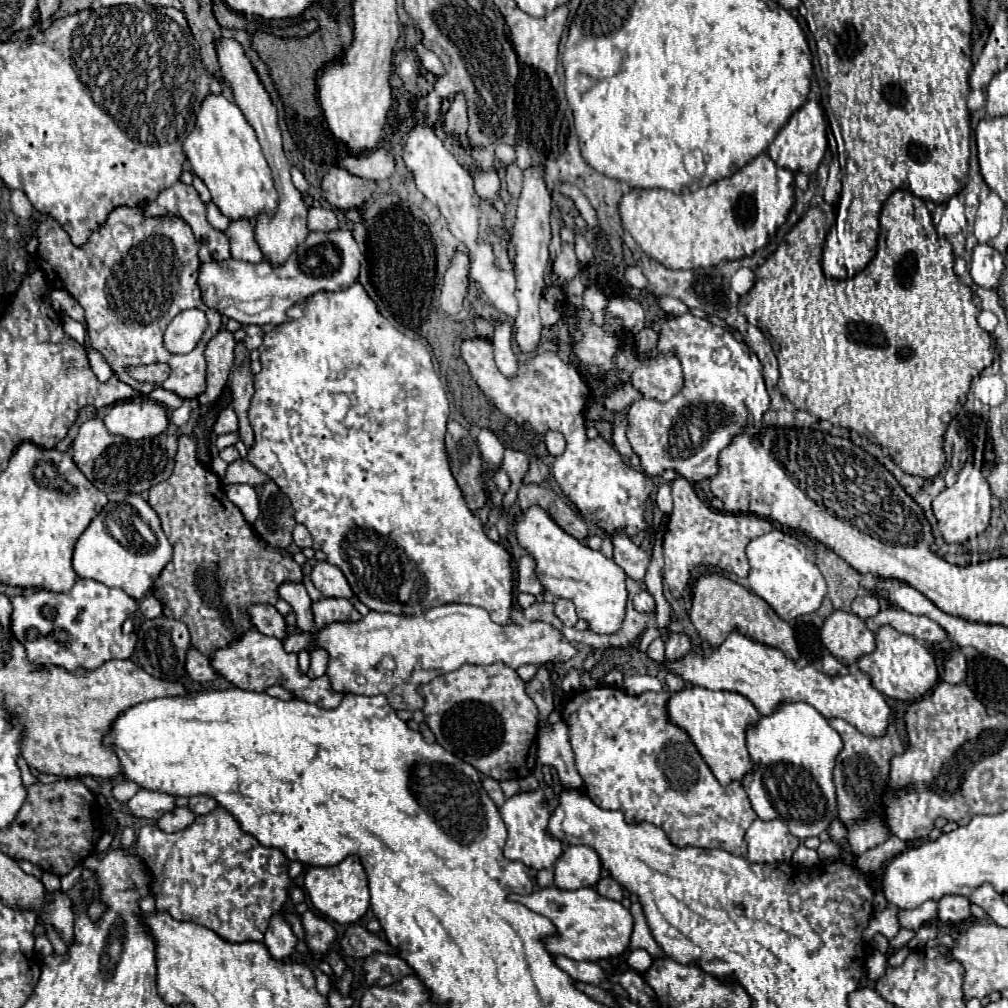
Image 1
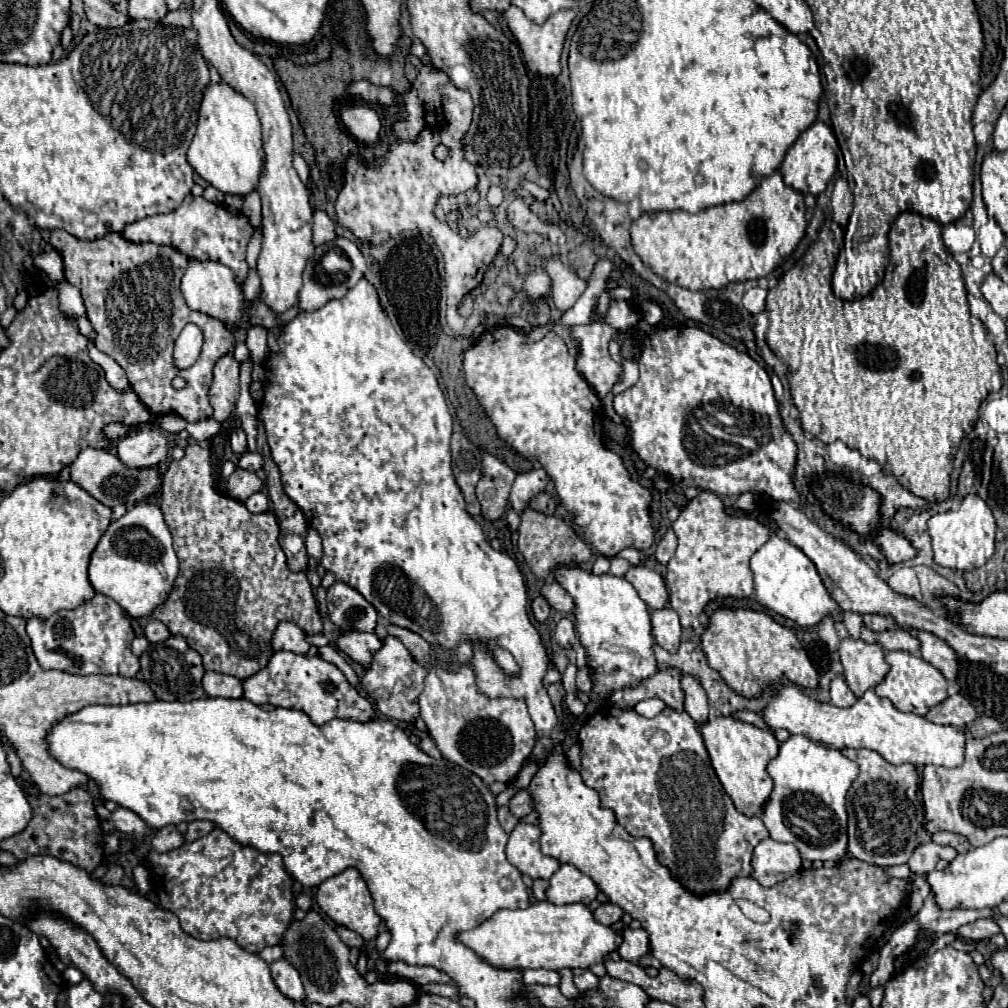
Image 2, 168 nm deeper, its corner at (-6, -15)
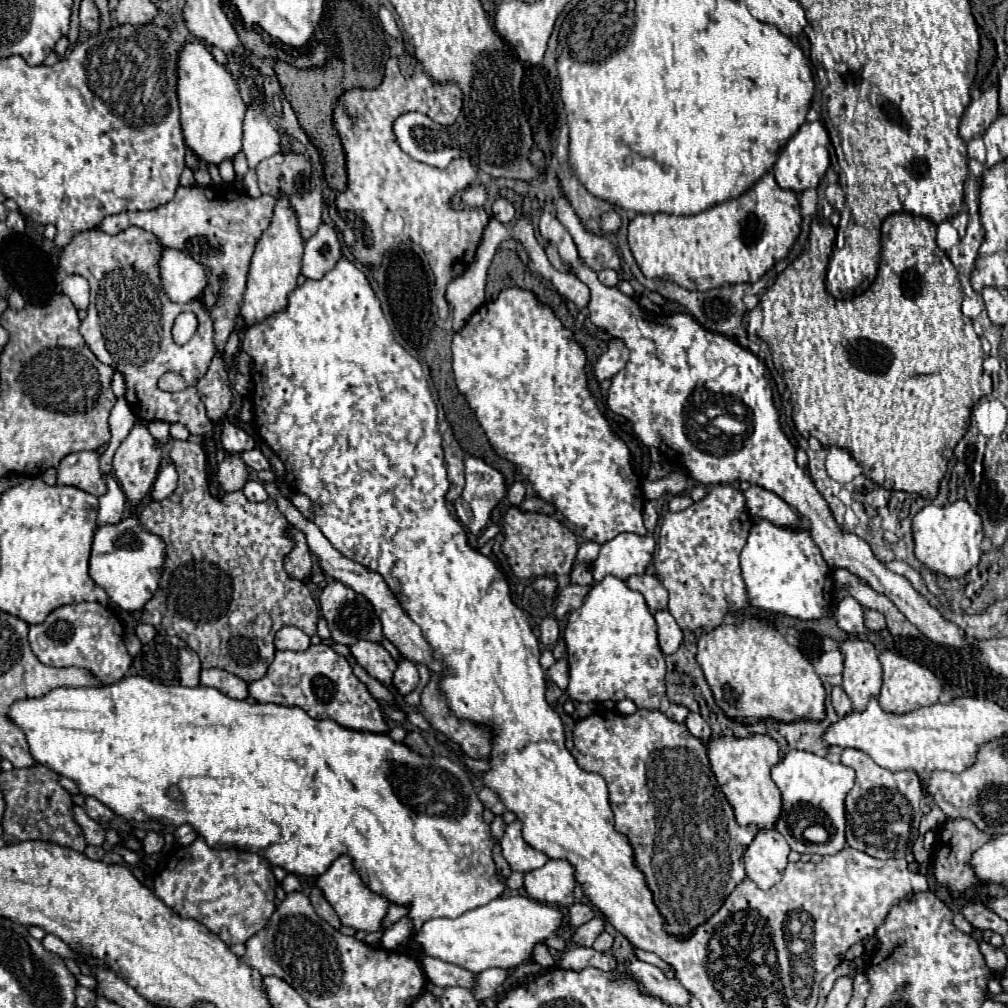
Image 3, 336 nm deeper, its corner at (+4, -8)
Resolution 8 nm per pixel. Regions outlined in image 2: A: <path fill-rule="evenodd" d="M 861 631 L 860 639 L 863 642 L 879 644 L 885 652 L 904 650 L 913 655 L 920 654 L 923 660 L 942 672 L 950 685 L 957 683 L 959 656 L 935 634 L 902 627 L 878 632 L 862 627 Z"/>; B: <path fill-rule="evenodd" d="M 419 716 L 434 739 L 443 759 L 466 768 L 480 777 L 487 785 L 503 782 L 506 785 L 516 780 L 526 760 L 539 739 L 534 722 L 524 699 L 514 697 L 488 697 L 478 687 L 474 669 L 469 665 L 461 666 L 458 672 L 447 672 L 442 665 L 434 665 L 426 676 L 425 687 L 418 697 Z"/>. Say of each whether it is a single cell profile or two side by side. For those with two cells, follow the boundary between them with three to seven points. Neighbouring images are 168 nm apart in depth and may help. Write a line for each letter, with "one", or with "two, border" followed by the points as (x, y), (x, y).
A: two, border (909, 631), (919, 639), (919, 653)
B: one

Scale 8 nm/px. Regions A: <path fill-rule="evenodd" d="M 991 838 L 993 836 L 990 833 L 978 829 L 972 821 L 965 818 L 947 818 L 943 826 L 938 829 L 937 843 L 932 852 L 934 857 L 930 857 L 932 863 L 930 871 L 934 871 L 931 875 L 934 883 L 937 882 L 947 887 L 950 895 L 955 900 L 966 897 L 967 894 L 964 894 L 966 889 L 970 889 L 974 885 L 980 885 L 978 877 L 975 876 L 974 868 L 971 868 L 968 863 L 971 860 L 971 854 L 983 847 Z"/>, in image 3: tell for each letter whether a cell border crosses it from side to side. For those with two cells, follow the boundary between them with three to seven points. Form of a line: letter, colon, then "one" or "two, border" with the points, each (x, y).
A: one

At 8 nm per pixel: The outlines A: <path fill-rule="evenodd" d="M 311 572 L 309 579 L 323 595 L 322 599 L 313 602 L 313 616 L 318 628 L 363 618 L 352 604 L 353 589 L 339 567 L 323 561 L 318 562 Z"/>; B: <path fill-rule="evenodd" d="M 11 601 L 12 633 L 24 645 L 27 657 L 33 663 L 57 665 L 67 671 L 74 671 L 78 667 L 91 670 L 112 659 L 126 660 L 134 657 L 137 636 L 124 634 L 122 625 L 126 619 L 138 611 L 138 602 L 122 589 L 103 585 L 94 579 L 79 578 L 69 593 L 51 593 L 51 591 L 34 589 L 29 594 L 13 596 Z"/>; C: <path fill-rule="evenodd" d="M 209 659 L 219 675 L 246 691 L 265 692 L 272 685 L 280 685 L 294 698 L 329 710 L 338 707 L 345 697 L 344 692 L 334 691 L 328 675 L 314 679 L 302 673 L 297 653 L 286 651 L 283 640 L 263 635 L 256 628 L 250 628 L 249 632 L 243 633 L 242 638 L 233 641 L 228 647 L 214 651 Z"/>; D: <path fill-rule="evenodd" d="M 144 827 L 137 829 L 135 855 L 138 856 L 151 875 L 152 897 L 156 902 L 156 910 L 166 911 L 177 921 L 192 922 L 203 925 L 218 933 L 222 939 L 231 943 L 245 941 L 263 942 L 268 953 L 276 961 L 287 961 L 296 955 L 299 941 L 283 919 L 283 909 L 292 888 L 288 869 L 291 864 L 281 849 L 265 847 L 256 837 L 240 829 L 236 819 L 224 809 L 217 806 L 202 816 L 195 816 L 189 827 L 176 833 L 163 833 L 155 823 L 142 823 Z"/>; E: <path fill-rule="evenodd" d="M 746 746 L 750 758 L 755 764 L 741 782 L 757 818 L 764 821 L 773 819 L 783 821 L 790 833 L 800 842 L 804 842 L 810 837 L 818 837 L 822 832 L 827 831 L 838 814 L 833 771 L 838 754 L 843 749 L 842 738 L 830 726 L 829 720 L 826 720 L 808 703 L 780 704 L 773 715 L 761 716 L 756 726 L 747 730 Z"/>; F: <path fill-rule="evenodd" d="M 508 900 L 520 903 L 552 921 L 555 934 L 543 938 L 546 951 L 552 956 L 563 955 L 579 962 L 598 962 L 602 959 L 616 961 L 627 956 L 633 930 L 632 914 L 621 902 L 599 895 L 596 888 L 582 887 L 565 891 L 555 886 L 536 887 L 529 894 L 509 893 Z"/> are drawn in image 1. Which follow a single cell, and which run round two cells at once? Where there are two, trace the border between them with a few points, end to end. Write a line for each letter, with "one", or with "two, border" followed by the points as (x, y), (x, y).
A: two, border (323, 598), (345, 597), (351, 600)
B: one
C: one
D: two, border (282, 912), (279, 911), (270, 919), (265, 930), (263, 942)
E: one
F: one

